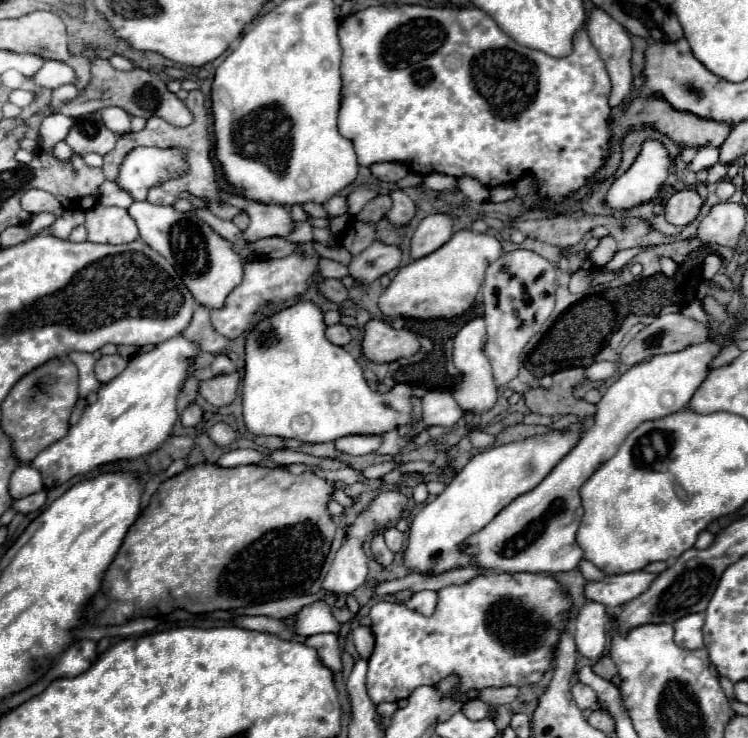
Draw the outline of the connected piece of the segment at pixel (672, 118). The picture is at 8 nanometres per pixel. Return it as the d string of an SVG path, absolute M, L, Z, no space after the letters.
M641 94L637 96L631 106L625 110L623 118L619 120L611 120L609 122L609 128L611 128L611 134L615 134L615 168L619 166L621 162L621 150L619 150L619 140L629 132L633 130L637 124L651 124L653 128L657 128L659 132L667 134L673 142L681 144L681 146L721 146L725 142L725 138L729 136L731 132L731 126L729 124L719 124L715 120L699 120L699 116L691 114L691 112L679 112L675 108L671 108L671 104L667 104L667 100L663 100L661 96L651 96L651 94Z

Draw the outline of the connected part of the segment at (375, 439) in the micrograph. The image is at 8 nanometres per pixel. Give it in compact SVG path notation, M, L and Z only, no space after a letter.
M343 436L335 440L335 448L351 456L371 454L379 448L379 444L381 444L381 436Z

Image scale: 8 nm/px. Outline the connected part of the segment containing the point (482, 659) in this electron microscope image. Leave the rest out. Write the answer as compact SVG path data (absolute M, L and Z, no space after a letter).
M481 574L473 580L447 586L437 592L437 608L431 616L423 616L409 610L399 602L377 602L371 612L371 632L375 636L375 648L367 670L367 694L373 704L399 702L409 698L419 686L437 686L447 676L459 678L459 688L451 692L453 700L467 696L469 692L481 692L483 688L501 686L527 686L537 682L555 660L555 648L565 630L565 620L571 612L571 598L561 588L553 574Z

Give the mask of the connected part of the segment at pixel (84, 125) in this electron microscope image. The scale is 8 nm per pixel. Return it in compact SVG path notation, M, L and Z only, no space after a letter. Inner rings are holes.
M87 114L87 116L79 116L75 118L75 124L71 126L65 142L71 146L73 152L85 156L89 152L97 152L97 154L107 154L115 148L117 142L117 134L111 132L101 116L95 114Z

